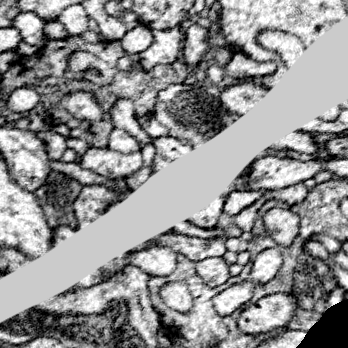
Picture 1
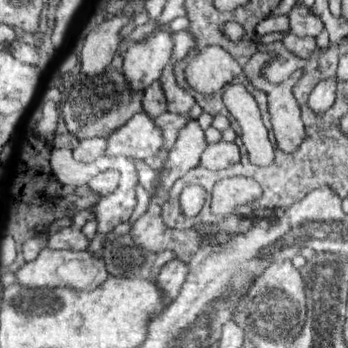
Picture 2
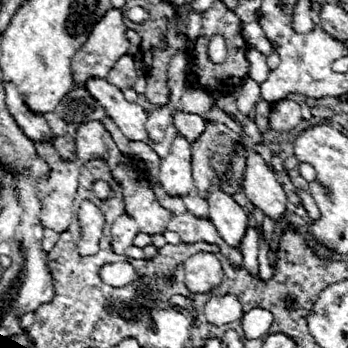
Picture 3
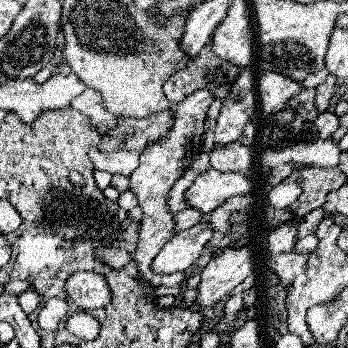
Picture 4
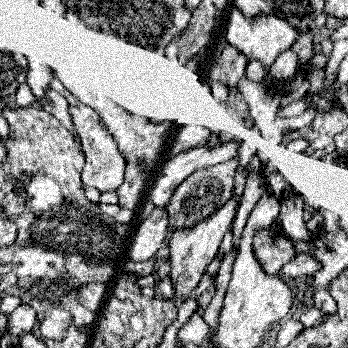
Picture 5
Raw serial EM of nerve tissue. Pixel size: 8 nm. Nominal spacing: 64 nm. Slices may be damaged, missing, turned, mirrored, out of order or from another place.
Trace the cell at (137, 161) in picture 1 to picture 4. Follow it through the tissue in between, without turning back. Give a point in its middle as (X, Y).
(237, 109)

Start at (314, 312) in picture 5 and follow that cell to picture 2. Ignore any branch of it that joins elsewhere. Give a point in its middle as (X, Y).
(4, 34)

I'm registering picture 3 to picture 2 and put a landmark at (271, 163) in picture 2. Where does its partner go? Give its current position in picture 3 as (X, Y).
(96, 276)

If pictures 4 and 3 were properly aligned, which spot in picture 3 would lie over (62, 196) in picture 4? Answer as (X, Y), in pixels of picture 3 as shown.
(128, 292)

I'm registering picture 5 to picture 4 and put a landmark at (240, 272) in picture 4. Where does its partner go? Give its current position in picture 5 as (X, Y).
(200, 265)

